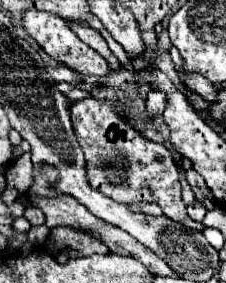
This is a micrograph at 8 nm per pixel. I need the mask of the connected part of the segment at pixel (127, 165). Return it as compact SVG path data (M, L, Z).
M85 98L71 104L71 122L77 134L77 142L81 144L87 160L87 178L91 188L101 194L113 198L119 204L133 202L155 202L163 208L163 214L173 222L179 222L189 228L203 230L203 224L193 222L187 216L185 202L181 198L181 182L179 170L171 152L157 142L149 142L139 132L127 124L121 116L123 106L115 106L111 102Z

